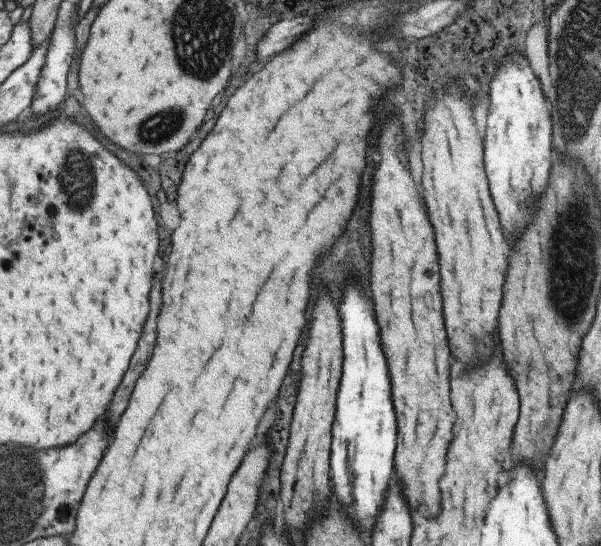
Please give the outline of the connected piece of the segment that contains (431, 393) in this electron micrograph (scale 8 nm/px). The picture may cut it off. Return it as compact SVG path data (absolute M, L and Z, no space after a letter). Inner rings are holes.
M388 118L378 134L376 152L380 162L372 172L372 188L370 188L370 238L372 238L372 262L370 262L370 294L374 302L374 316L378 320L378 330L382 336L382 350L386 352L386 362L390 368L390 384L392 384L392 404L398 420L398 444L394 452L396 476L402 484L402 494L406 496L410 508L416 504L424 506L426 516L434 516L438 512L438 478L444 474L444 456L450 440L450 430L454 424L454 412L450 406L448 394L448 342L444 334L442 322L442 300L440 300L440 278L438 278L438 258L432 236L432 226L422 208L420 196L416 194L416 186L412 174L408 170L404 146L402 146L402 130L398 118Z

